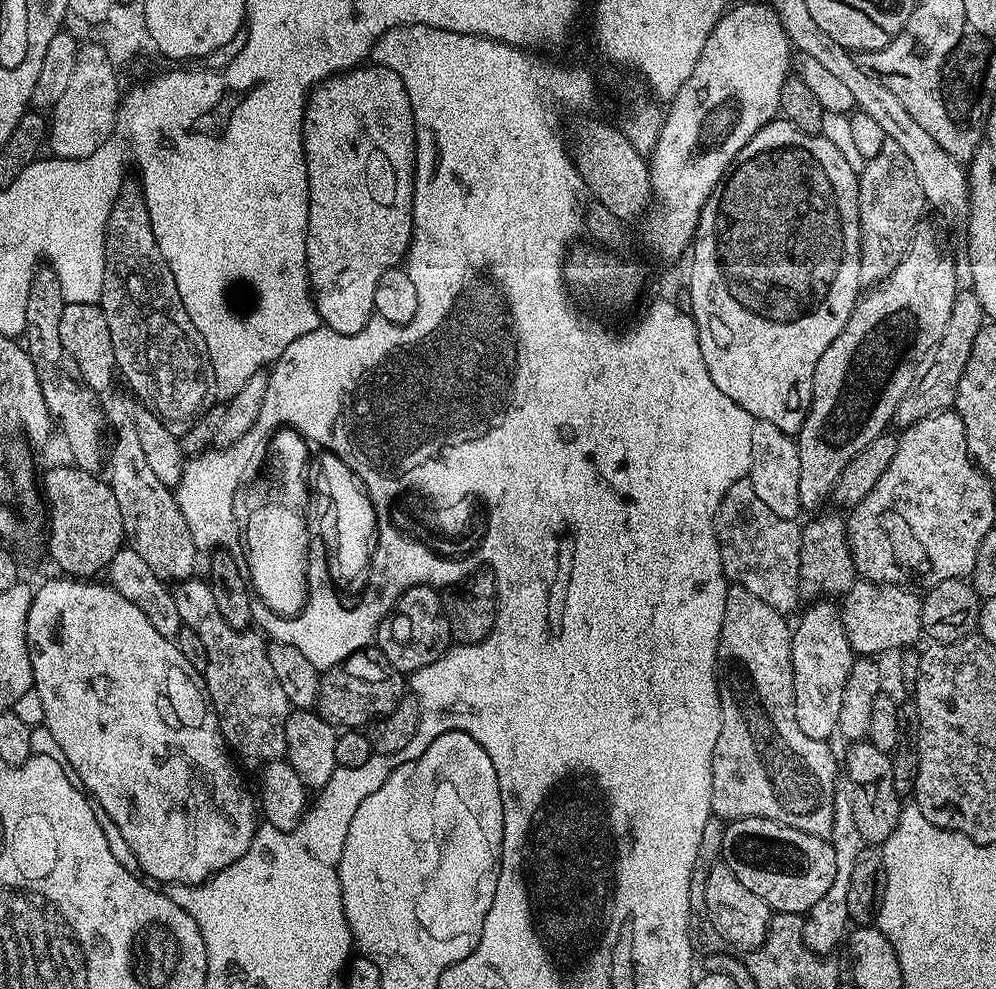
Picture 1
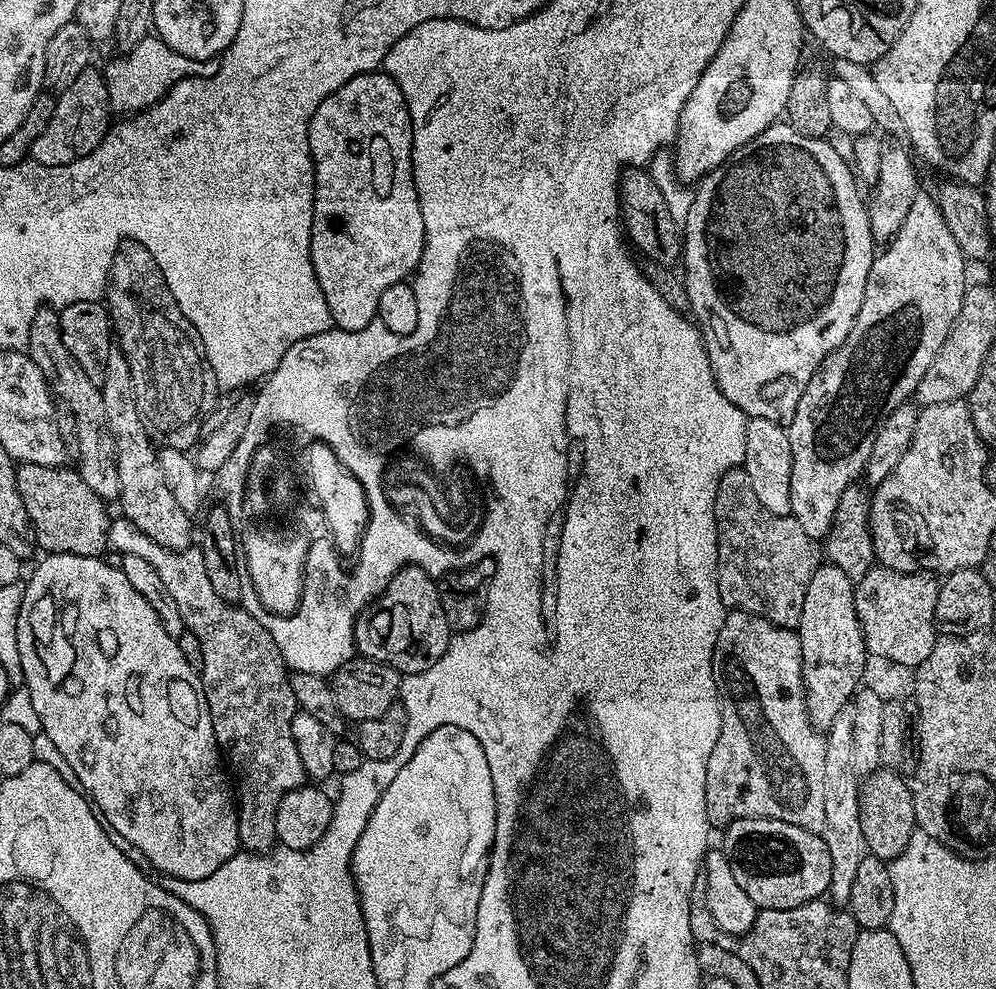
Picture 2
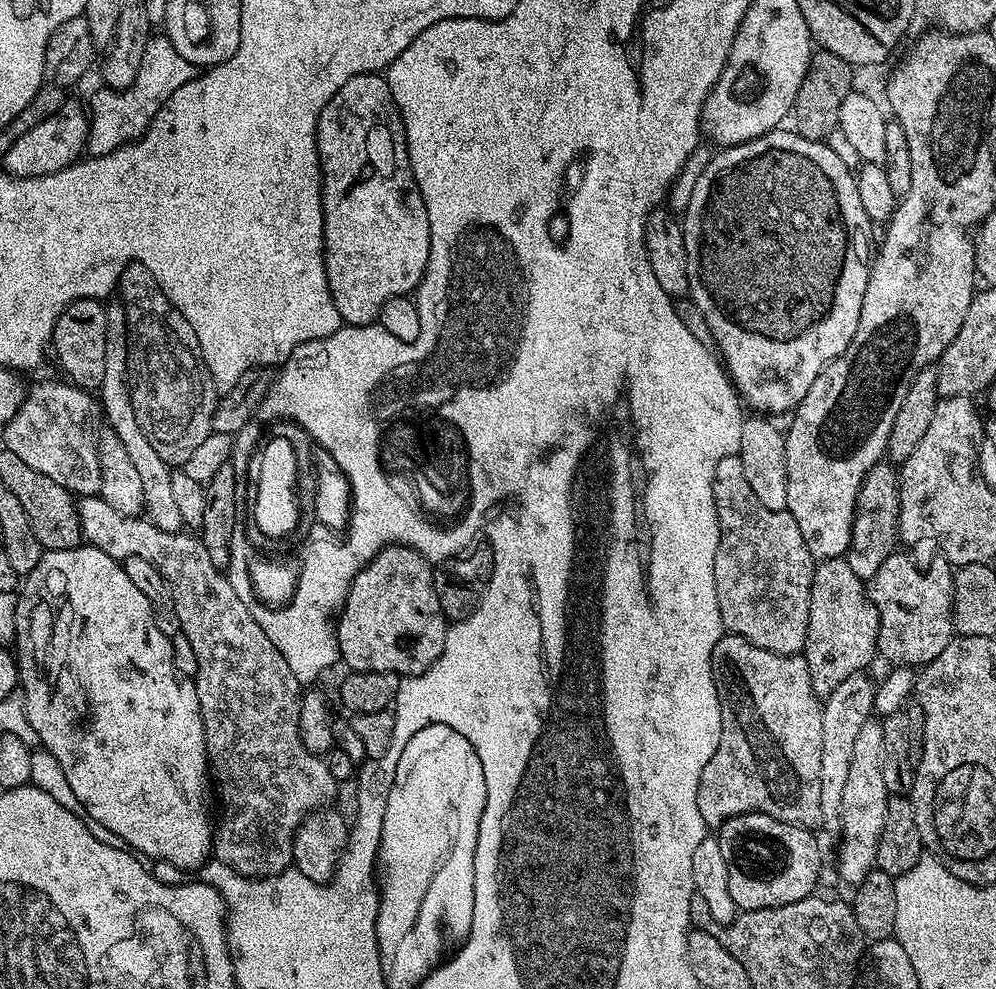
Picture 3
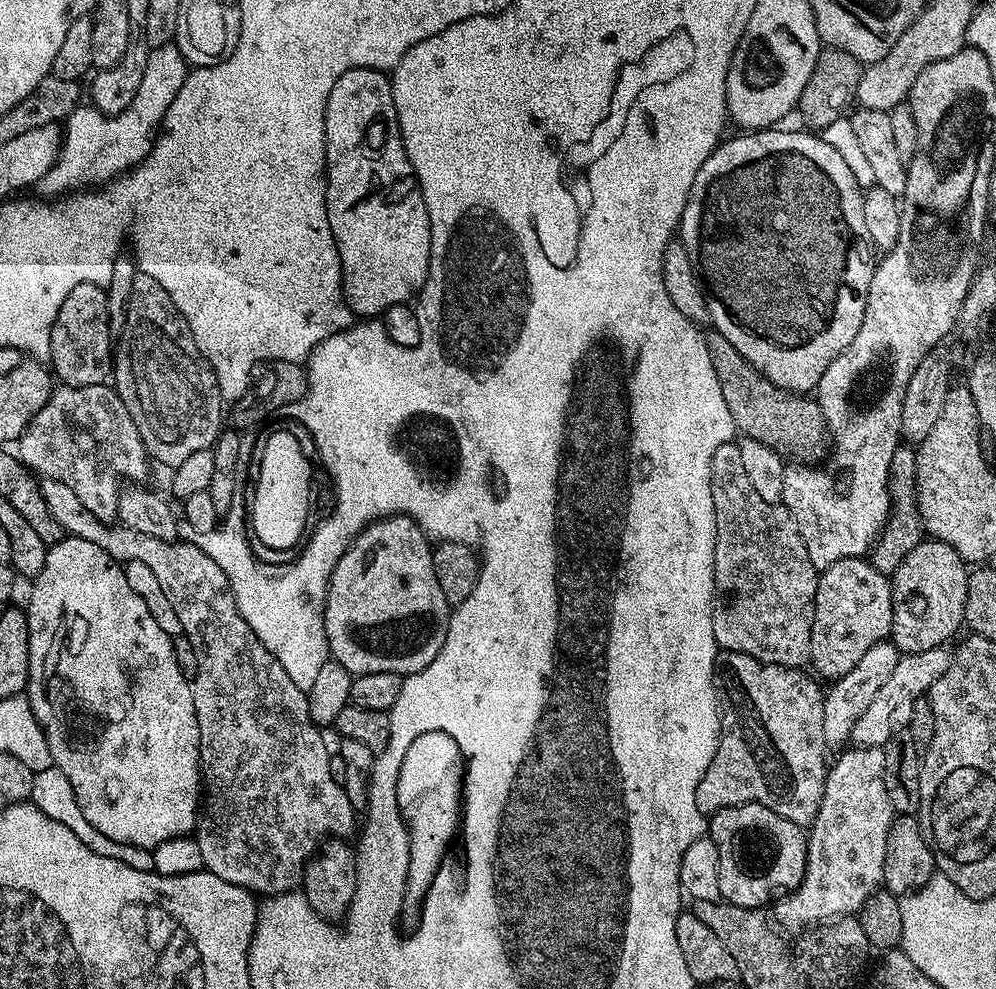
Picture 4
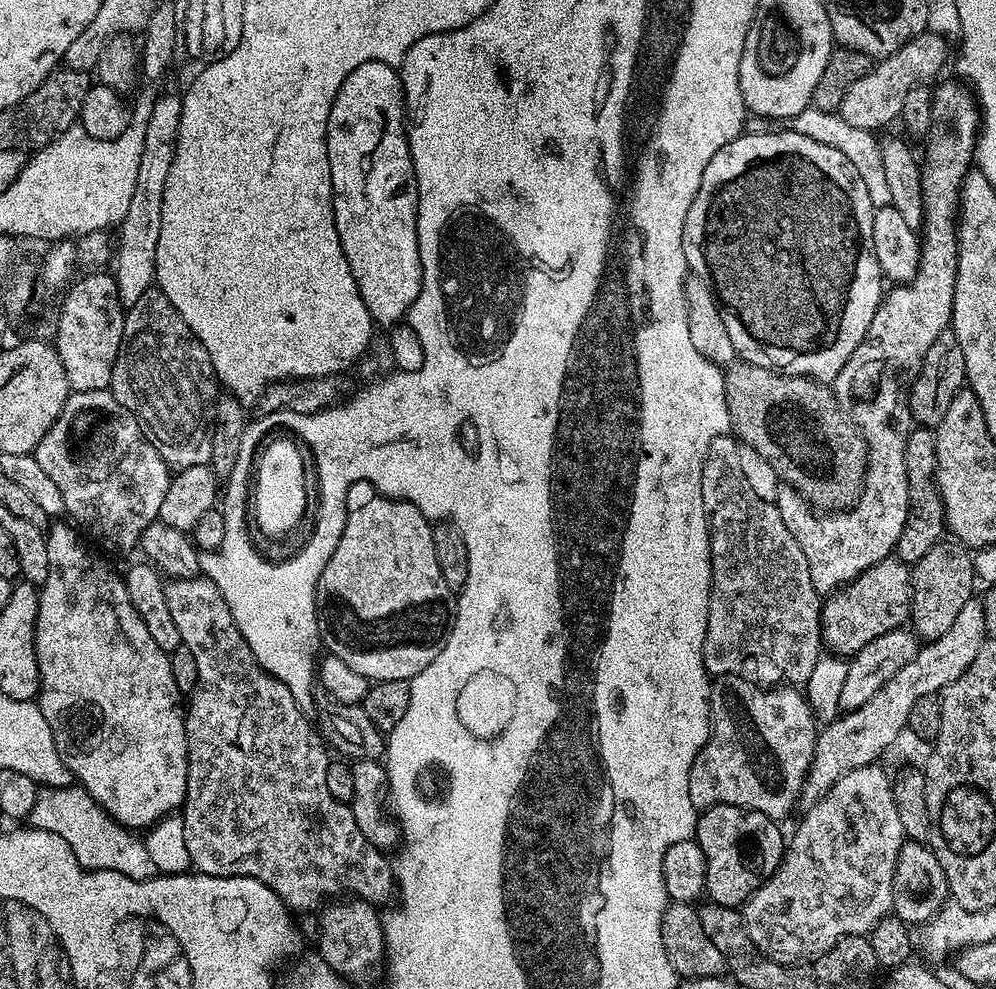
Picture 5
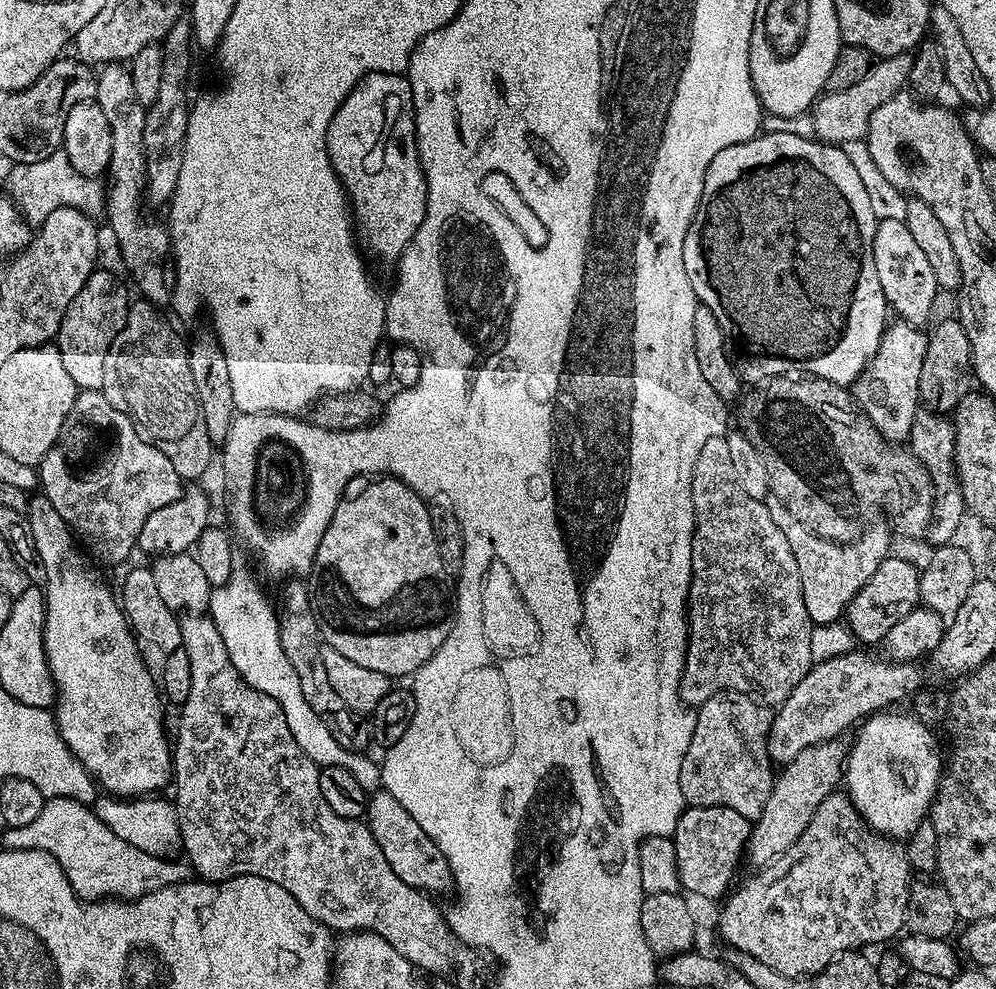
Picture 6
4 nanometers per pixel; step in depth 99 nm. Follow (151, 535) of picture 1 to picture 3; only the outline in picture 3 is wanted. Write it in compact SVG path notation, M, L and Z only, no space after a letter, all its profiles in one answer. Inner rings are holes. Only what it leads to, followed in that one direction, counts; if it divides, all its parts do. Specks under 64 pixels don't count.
M119 298L113 299L106 307L106 363L102 386L98 390L98 407L103 419L108 419L107 427L120 439L126 454L130 454L134 467L138 469L142 481L146 519L163 532L181 531L184 523L174 503L170 487L173 469L158 454L158 450L154 450L150 438L142 434L138 418L134 418L132 386L128 382L128 323L124 304Z

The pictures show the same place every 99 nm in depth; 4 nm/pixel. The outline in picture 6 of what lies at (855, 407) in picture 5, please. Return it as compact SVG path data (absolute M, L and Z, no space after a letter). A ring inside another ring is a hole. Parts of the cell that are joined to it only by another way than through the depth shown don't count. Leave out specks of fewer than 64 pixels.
M889 323L878 342L874 358L870 358L860 377L851 385L850 391L860 410L887 440L904 442L908 439L914 414L921 407L918 378L922 378L922 358L926 358L927 345L927 335L917 325ZM769 495L766 503L770 510L770 518L774 518L778 530L786 534L786 542L790 542L790 550L794 550L794 562L798 562L798 578L802 582L802 602L806 602L806 614L810 614L813 625L837 623L847 613L848 604L854 598L854 594L862 590L862 586L871 578L874 570L878 570L878 566L882 566L882 562L888 559L890 555L888 547L892 544L888 534L889 527L873 523L856 540L837 544L834 540L827 540L806 530L806 526L802 526L802 522L798 522L798 518L794 518L794 514L790 514L790 510L786 510L786 506L782 506L782 502L778 502L776 496Z

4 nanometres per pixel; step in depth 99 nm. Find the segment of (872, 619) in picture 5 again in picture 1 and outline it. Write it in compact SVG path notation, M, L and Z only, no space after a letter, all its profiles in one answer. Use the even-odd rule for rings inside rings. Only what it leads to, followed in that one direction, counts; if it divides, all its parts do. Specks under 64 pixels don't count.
M824 598L819 602L812 602L808 609L804 613L799 613L800 621L794 624L794 631L791 633L792 637L792 665L794 666L794 718L798 718L798 726L802 730L802 734L807 734L809 738L815 740L823 740L825 742L831 741L831 736L834 737L838 732L838 713L842 711L842 694L846 691L846 678L850 678L850 670L852 669L852 661L854 659L854 653L850 642L846 638L846 626L842 622L842 614L839 607L831 599Z

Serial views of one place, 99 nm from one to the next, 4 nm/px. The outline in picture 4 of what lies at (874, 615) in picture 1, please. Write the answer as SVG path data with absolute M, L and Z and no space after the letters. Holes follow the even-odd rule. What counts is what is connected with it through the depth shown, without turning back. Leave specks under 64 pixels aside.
M931 538L921 539L920 544L914 546L914 550L910 550L910 554L906 554L906 558L902 558L900 565L890 573L892 582L892 635L890 639L899 652L905 654L943 648L948 644L947 640L950 639L959 628L962 628L962 625L964 624L964 607L966 606L966 586L968 585L969 571L970 568L966 561L964 561L950 546L946 546L946 542Z

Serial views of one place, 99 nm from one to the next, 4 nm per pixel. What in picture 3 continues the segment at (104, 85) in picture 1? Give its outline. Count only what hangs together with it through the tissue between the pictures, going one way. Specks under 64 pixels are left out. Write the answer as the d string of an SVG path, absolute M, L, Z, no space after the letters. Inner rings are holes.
M72 98L65 99L63 106L54 114L50 114L50 118L26 130L26 134L22 134L22 138L18 138L18 142L14 142L10 150L2 153L3 171L10 173L11 176L45 176L69 168L81 159L85 151L89 125L89 109Z

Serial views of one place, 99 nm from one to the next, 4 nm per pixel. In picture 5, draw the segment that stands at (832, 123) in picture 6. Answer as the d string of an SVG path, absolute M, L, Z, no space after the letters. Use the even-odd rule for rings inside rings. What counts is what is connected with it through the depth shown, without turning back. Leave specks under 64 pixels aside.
M923 31L906 42L894 54L877 59L872 68L846 90L846 98L842 98L838 115L850 124L871 132L884 128L888 123L899 121L902 98L914 90L914 86L931 81L931 76L940 72L940 67L948 60L949 41L930 31Z

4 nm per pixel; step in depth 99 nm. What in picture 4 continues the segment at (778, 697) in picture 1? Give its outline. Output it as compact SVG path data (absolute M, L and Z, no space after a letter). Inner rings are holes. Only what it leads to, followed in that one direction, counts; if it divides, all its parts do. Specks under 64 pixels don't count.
M721 651L717 655L716 694L720 701L720 741L718 742L718 750L714 754L710 766L706 766L706 774L702 774L702 778L698 782L696 805L700 812L711 814L735 804L761 804L762 806L766 806L766 810L774 810L774 814L782 814L782 818L786 818L790 822L801 826L811 826L818 814L818 806L822 802L824 778L828 775L829 769L829 765L827 763L824 764L824 755L826 755L824 739L822 738L824 692L819 686L821 687L807 671L799 668L787 668L781 664L763 664L761 660L754 658L750 654Z

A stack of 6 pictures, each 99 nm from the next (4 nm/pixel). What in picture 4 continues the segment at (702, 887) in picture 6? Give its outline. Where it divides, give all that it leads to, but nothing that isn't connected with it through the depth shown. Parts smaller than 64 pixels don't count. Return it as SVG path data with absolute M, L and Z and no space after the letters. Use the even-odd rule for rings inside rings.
M735 804L710 816L710 835L718 846L720 900L753 910L763 909L799 886L806 870L808 838L801 825L766 810L761 804Z

